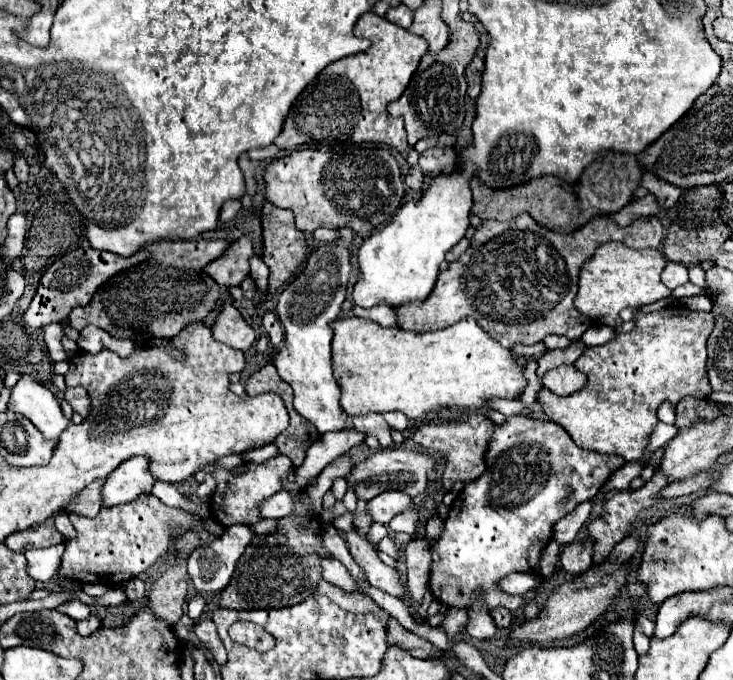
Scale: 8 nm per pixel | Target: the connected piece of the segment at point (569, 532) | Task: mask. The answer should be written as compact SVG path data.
M600 492L594 500L588 500L588 502L582 502L574 512L570 512L566 518L562 518L556 526L554 526L554 540L560 542L562 546L568 544L570 540L574 540L578 534L580 534L580 528L584 526L584 522L588 520L590 512L592 512L592 506L598 502L598 500L604 500L606 494Z

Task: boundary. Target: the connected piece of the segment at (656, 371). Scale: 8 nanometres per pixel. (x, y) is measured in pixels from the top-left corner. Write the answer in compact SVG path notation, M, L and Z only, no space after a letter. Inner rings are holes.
M668 306L660 312L652 314L640 314L636 312L636 326L630 332L618 332L610 342L594 348L584 348L582 356L574 362L578 370L582 370L588 376L586 386L566 398L560 398L556 394L540 392L538 402L544 408L544 414L562 424L562 428L578 442L582 448L592 448L604 454L618 454L626 462L642 462L642 466L652 466L654 472L660 472L662 466L652 464L654 452L646 454L650 436L654 428L658 426L656 410L662 402L678 404L684 396L694 394L698 398L706 398L710 390L708 374L706 374L706 340L714 328L714 318L710 312L694 312L684 306Z

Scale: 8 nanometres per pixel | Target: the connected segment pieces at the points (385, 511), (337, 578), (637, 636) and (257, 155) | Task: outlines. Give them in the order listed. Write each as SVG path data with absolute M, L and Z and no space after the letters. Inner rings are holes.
M398 490L382 492L368 502L368 512L372 514L374 522L380 522L380 524L388 524L396 514L408 508L412 508L412 496Z
M322 558L322 568L326 572L326 580L340 586L340 588L346 588L346 590L354 590L356 582L348 576L348 570L334 558Z
M636 628L634 630L634 648L636 648L636 652L642 656L642 654L646 654L648 652L648 648L650 648L650 638L646 638L644 634L642 634L642 630L640 628Z
M270 144L266 148L258 148L258 150L250 150L248 152L248 156L252 160L268 160L268 158L276 158L276 154L278 154L278 148L274 144Z

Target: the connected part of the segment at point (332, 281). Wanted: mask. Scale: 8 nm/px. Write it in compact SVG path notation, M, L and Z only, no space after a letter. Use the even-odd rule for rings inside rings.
M338 228L338 238L330 244L316 248L304 266L304 270L286 286L280 294L276 314L286 330L284 348L280 348L270 362L274 362L282 380L286 380L294 390L294 408L314 422L318 432L342 430L344 428L344 410L340 408L340 388L332 376L330 364L330 342L332 328L330 324L338 318L340 306L346 300L346 284L352 274L350 248L356 242L352 228Z

